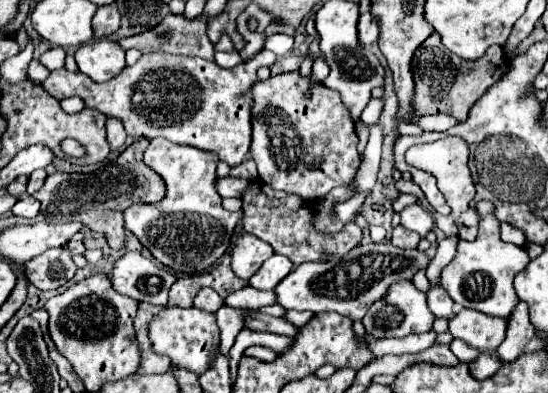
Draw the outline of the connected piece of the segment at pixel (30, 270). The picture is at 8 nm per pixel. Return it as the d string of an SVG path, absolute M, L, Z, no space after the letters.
M65 247L47 249L47 253L23 263L23 273L31 285L41 291L51 291L73 279L77 265Z

